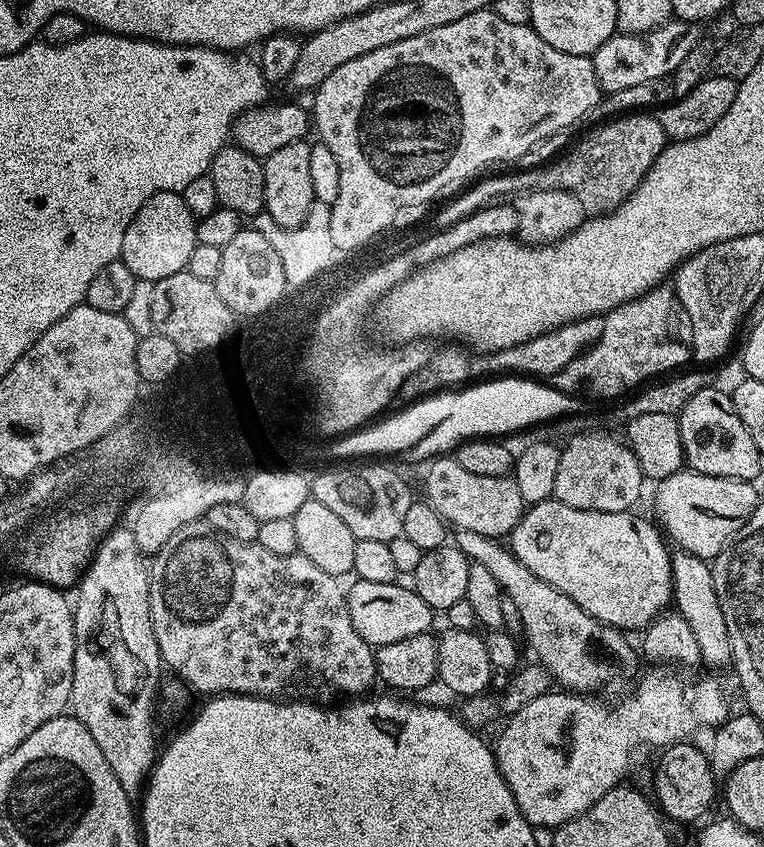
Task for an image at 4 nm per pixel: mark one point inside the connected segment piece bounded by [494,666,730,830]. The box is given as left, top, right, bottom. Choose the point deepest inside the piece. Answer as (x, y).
(559, 754)

